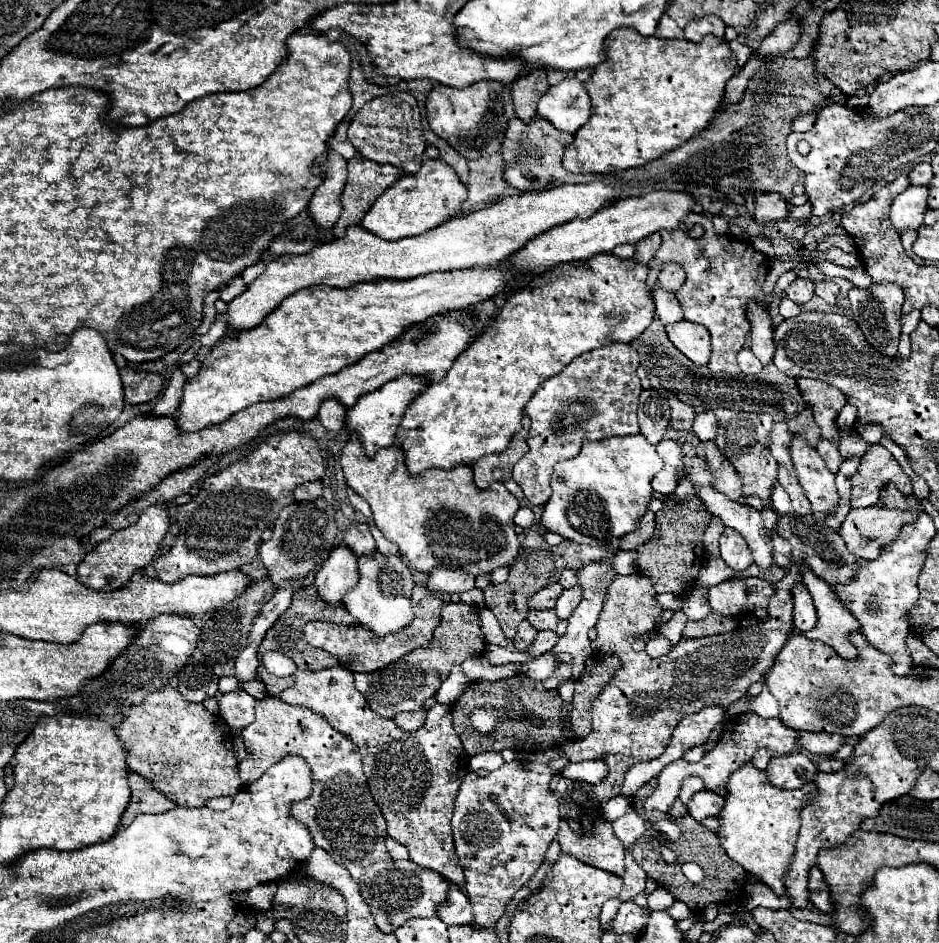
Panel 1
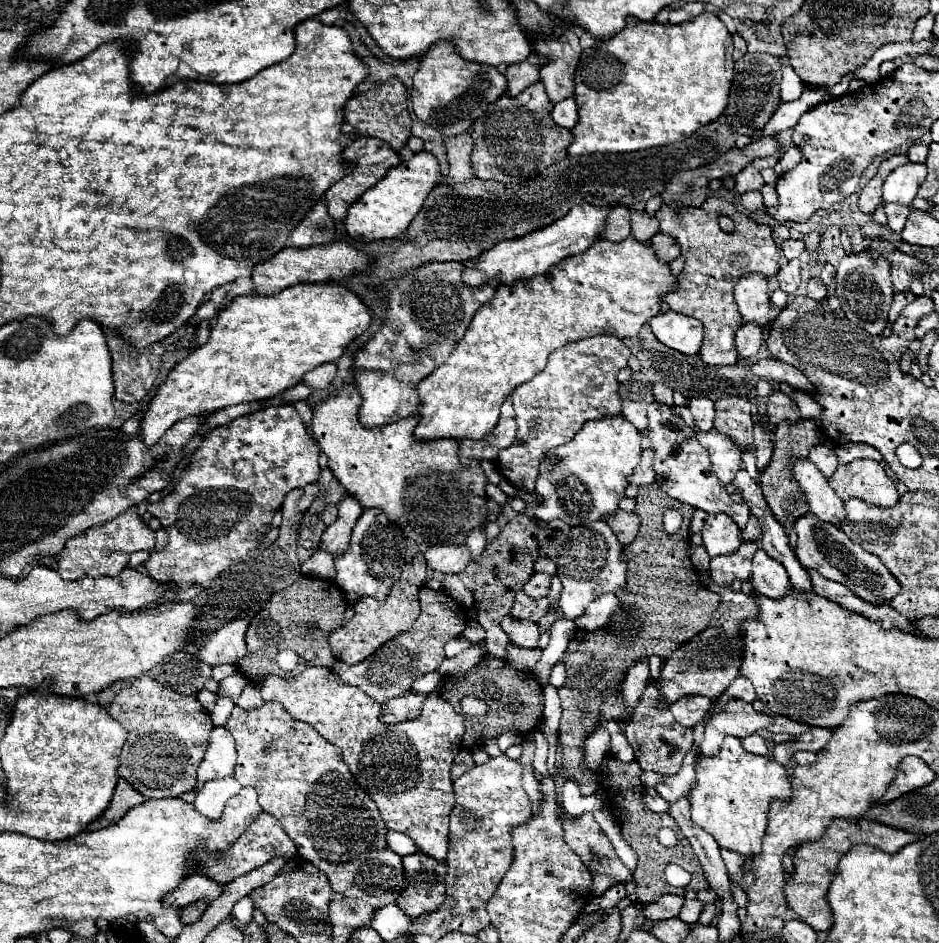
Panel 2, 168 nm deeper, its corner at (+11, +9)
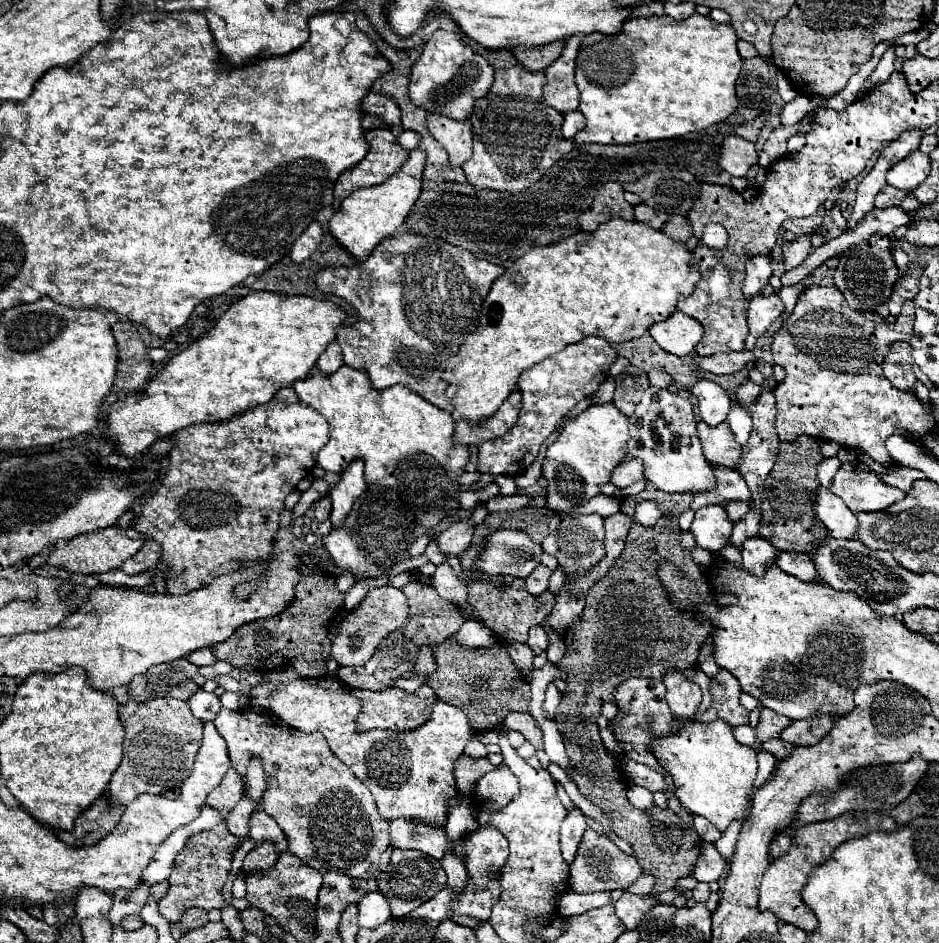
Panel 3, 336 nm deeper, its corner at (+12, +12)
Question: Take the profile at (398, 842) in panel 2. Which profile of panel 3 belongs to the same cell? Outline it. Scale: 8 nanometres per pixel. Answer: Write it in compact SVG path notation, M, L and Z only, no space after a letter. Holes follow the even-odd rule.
M393 819L389 825L391 843L397 849L417 849L435 859L441 859L445 851L453 851L461 857L461 843L457 841L453 847L447 841L445 829L433 831L433 827L425 827L425 823L415 823L413 819Z

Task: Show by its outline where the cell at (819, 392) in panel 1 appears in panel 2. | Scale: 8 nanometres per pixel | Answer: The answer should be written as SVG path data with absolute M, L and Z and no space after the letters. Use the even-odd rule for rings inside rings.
M756 360L750 364L750 370L754 376L764 378L764 380L776 380L776 382L788 382L792 388L802 390L802 392L810 392L810 382L806 380L806 376L802 372L798 372L794 366L780 362L780 360Z

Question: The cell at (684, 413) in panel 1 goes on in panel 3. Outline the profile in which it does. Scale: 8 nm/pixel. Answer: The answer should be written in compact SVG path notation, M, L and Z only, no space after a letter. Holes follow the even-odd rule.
M649 371L647 377L649 377L649 383L659 387L659 389L667 389L671 385L671 377L667 373L663 373L663 371Z

